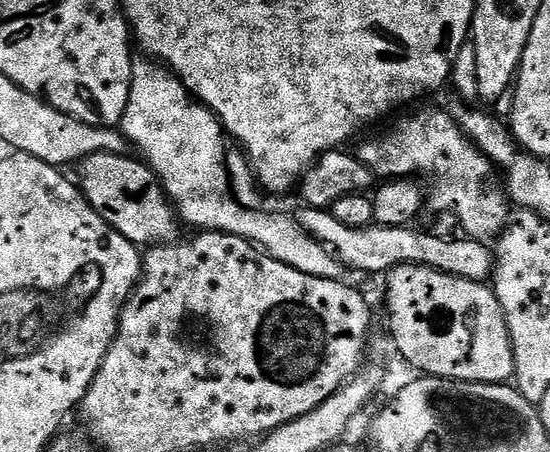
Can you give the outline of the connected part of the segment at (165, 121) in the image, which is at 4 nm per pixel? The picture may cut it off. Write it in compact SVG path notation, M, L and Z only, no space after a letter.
M142 57L135 62L132 69L132 85L128 93L128 105L124 109L124 117L120 124L122 135L127 144L139 151L147 167L154 172L162 185L166 198L170 200L177 218L183 224L191 223L199 232L219 231L232 237L240 237L253 243L259 251L272 256L276 261L288 265L292 269L300 269L300 273L308 273L321 279L342 279L344 268L338 258L322 243L317 243L311 235L298 224L297 218L286 215L269 215L266 209L249 211L242 208L233 196L226 168L228 152L228 136L222 130L222 123L210 108L199 103L189 89L178 80L173 71L157 61Z

